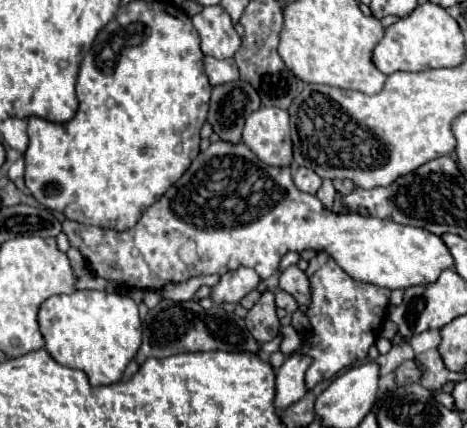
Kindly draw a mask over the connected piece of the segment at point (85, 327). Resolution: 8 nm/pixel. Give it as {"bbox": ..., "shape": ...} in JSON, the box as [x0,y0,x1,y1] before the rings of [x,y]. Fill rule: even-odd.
{"bbox":[37,291,141,385],"shape":[[[73,291],[69,295],[53,295],[41,305],[37,321],[49,355],[65,367],[83,371],[91,385],[117,383],[141,345],[137,303],[119,293]]]}

